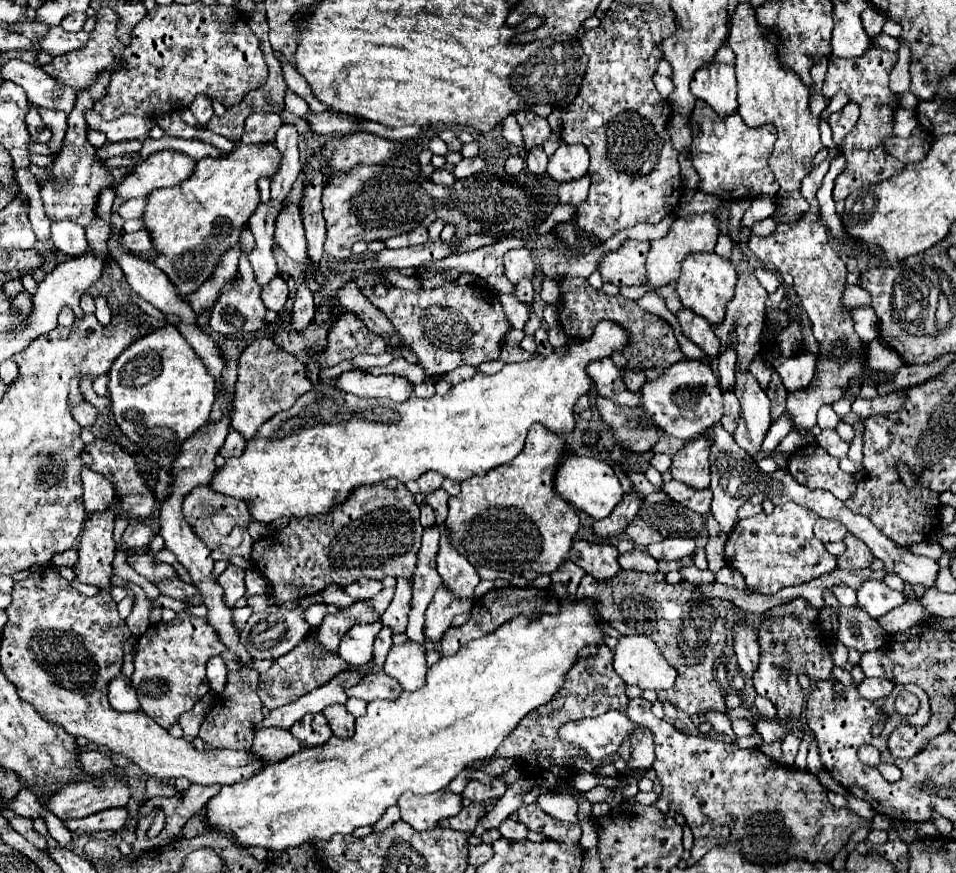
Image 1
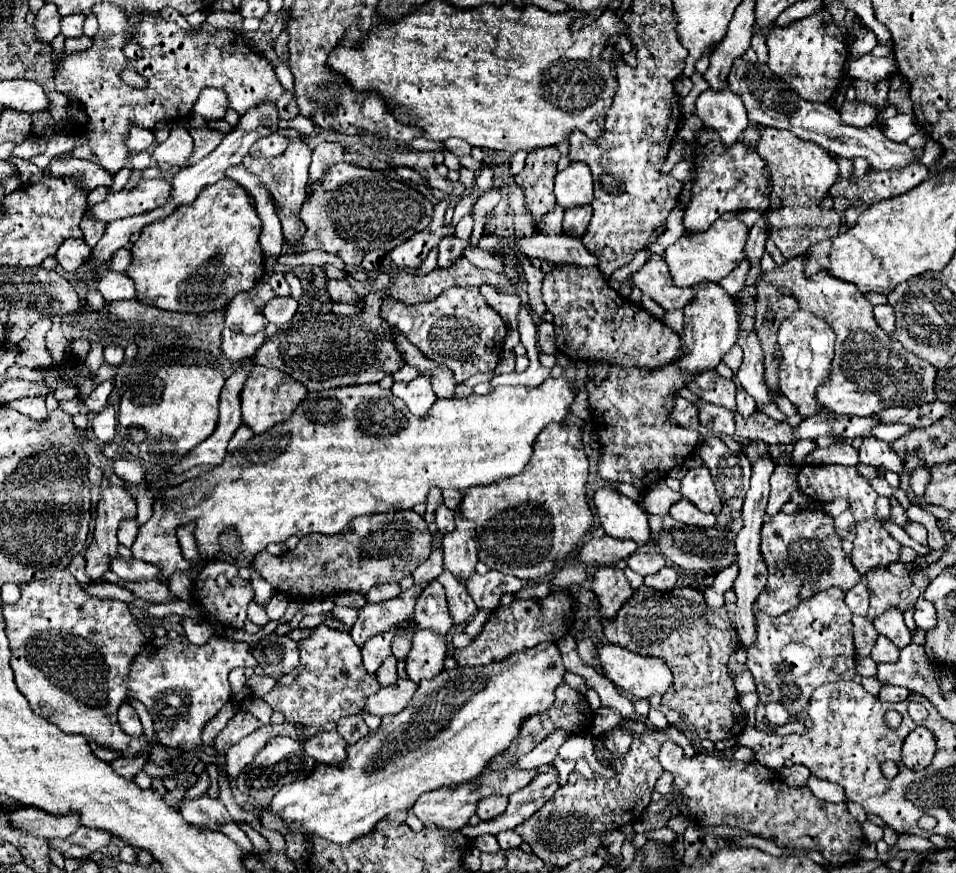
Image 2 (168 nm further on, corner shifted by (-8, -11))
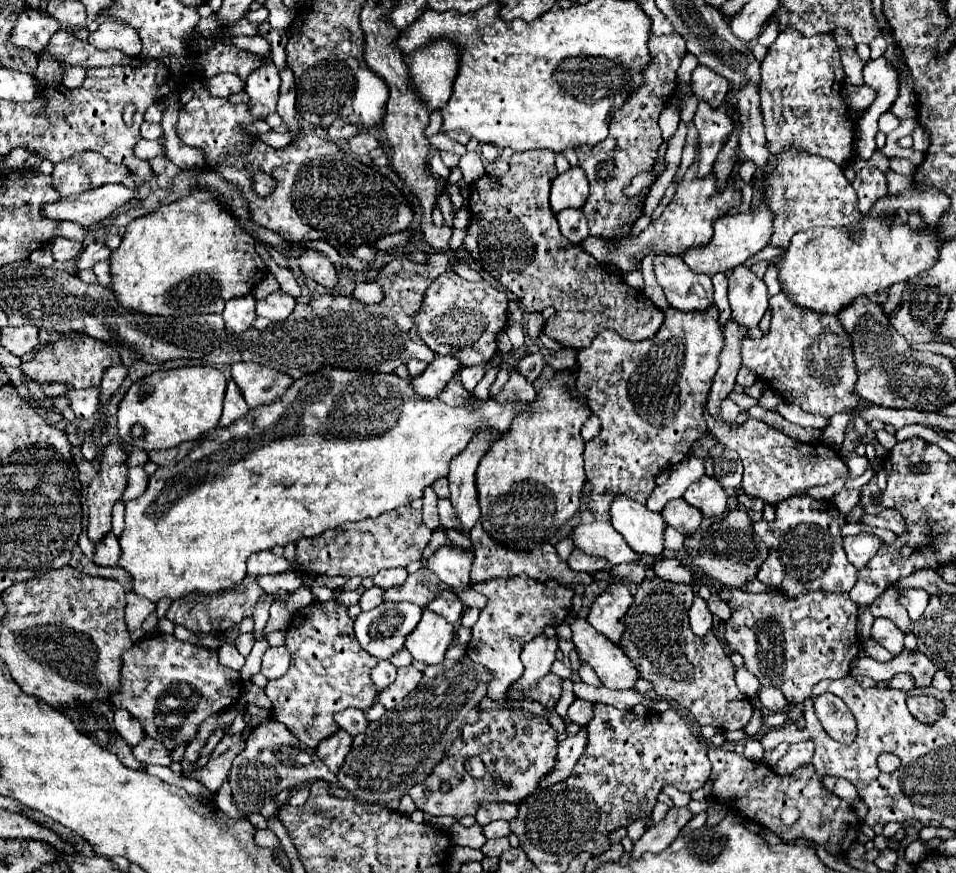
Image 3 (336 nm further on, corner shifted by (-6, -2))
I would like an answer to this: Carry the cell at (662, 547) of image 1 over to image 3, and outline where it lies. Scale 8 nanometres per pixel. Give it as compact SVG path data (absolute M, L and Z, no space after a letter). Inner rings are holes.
M594 521L594 523L576 523L568 533L576 549L582 549L588 555L604 557L612 565L620 563L646 563L642 555L636 555L622 535L608 523L608 521Z

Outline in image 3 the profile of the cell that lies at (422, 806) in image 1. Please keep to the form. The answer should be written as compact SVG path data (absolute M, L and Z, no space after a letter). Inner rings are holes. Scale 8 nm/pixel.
M510 707L498 711L482 711L478 723L466 725L462 735L454 741L454 747L446 753L446 759L434 767L426 781L410 789L410 797L416 807L430 815L450 815L462 819L464 815L476 815L482 803L522 803L532 795L540 781L546 779L558 759L558 731L538 715L524 717L514 715ZM478 755L486 765L486 775L474 779L464 769L464 757Z

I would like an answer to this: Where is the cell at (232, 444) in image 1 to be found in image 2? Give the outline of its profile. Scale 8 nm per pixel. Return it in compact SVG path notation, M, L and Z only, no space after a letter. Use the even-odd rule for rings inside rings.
M242 424L242 426L236 430L236 434L232 436L232 440L230 440L230 444L228 444L228 452L234 452L236 448L240 448L240 444L246 444L252 436L254 436L254 434Z

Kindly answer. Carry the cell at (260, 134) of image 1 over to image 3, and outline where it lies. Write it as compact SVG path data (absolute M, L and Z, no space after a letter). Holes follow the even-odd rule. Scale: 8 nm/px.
M268 131L268 133L264 133L262 137L260 137L266 145L270 145L270 147L274 147L274 149L282 149L282 147L286 147L290 141L292 141L292 135L286 131L286 133L282 133L282 131Z

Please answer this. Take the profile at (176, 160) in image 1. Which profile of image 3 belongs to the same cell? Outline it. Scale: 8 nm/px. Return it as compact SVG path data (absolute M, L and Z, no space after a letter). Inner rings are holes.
M102 185L94 191L70 195L42 207L42 215L58 221L74 221L78 225L100 225L120 205L132 197L132 189L124 185Z

